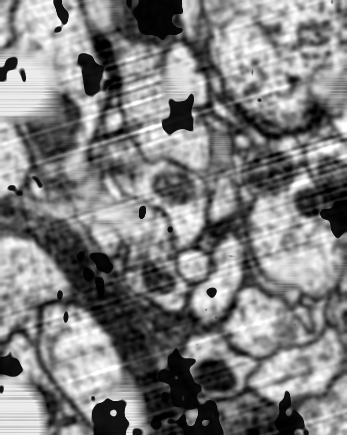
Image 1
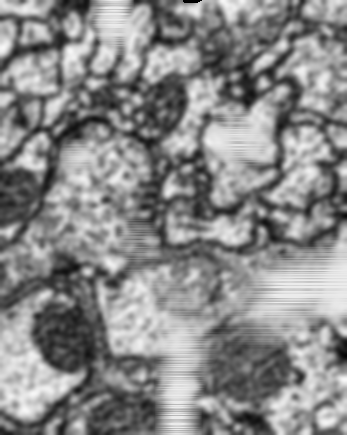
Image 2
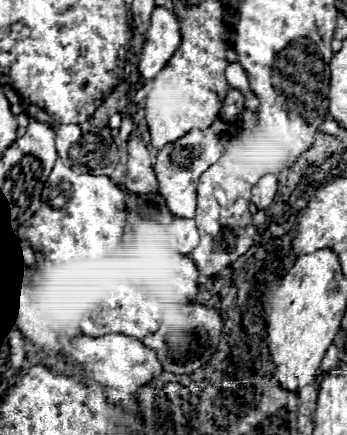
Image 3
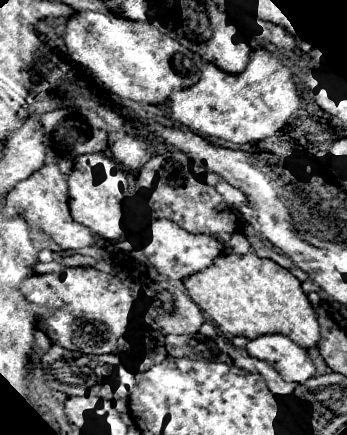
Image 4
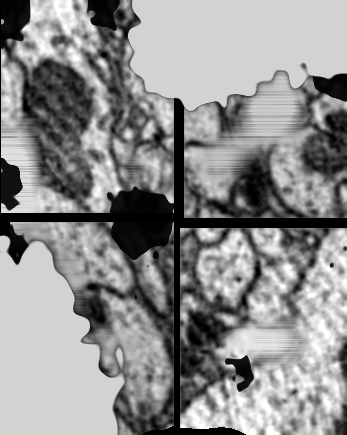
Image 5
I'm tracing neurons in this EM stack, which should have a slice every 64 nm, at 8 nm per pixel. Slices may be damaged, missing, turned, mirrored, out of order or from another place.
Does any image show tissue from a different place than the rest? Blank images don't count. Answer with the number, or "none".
2

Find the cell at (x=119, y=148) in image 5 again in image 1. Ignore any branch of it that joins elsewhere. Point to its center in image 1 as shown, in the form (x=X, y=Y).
(x=109, y=242)

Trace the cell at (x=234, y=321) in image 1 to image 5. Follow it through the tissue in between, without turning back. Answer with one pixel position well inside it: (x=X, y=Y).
(x=282, y=259)

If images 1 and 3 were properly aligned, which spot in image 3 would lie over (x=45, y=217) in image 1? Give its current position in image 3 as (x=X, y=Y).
(x=319, y=161)

